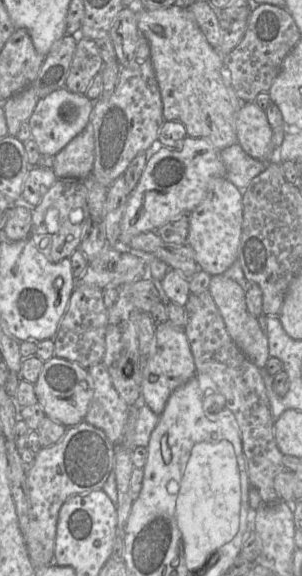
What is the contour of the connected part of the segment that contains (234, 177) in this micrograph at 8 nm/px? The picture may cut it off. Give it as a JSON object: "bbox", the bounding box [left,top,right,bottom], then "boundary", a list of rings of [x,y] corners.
{"bbox":[220,144,271,191],"boundary":[[[239,144],[220,151],[220,157],[226,167],[226,179],[244,191],[253,178],[264,172],[271,164],[249,156]]]}

